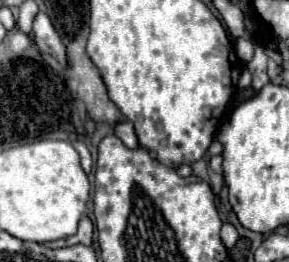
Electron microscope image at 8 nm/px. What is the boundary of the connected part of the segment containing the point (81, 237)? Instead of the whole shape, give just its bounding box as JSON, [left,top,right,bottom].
[65,215,93,245]

